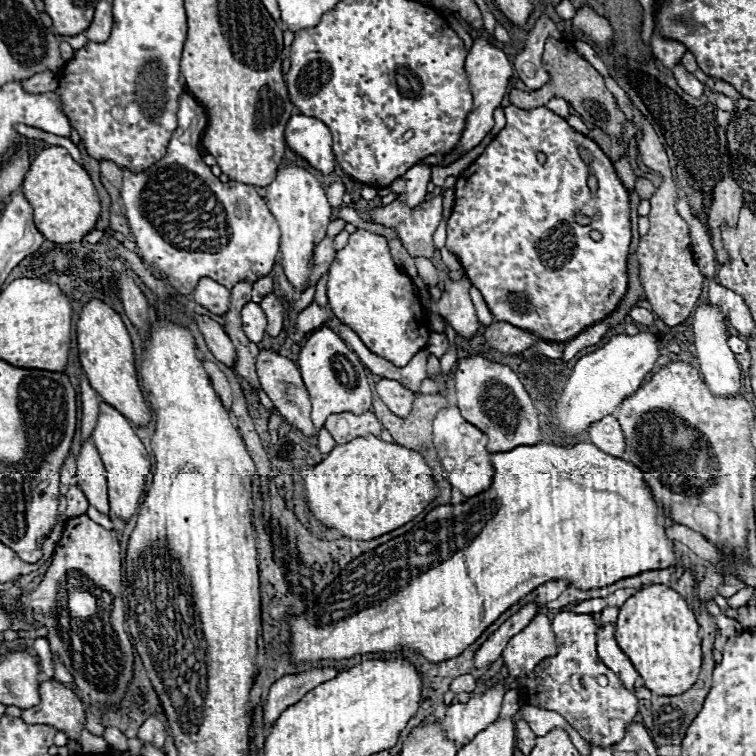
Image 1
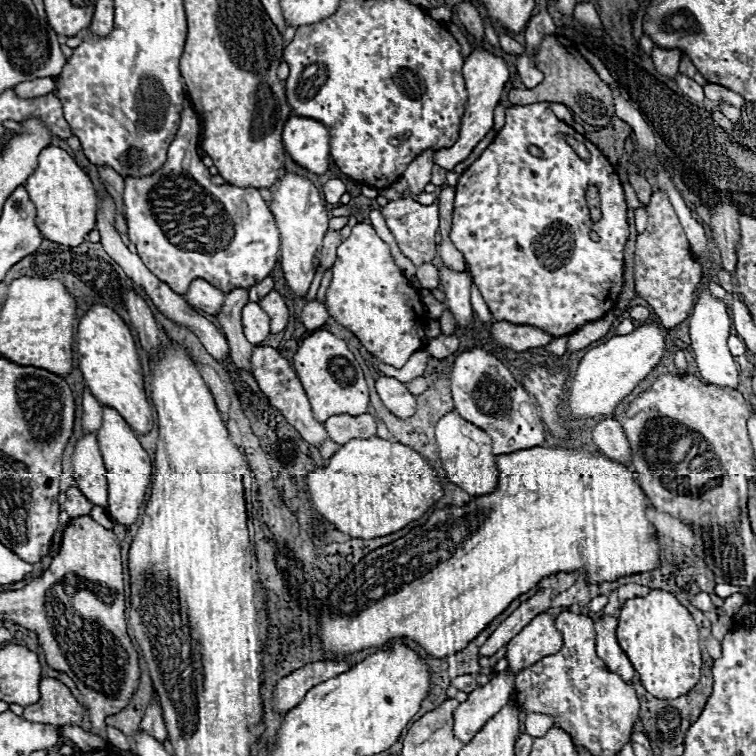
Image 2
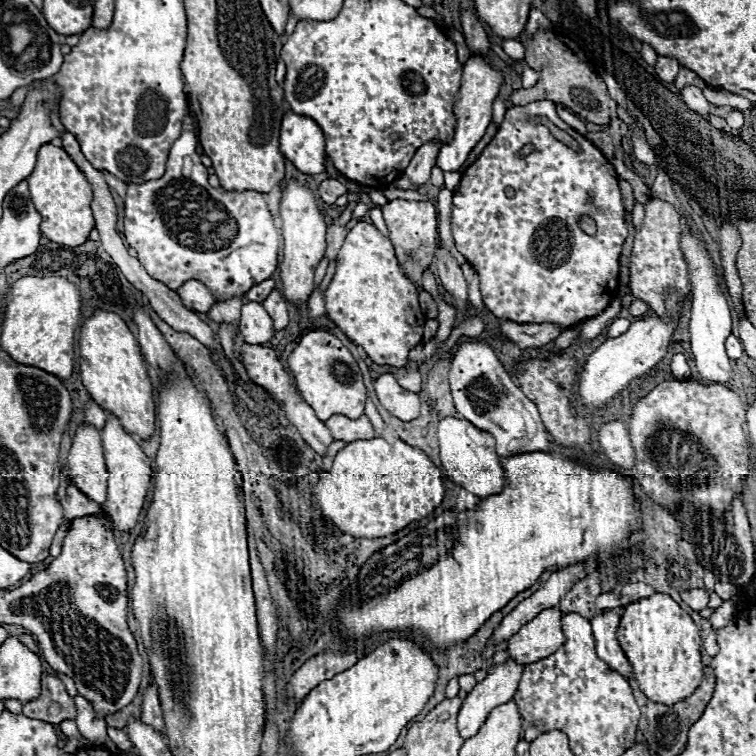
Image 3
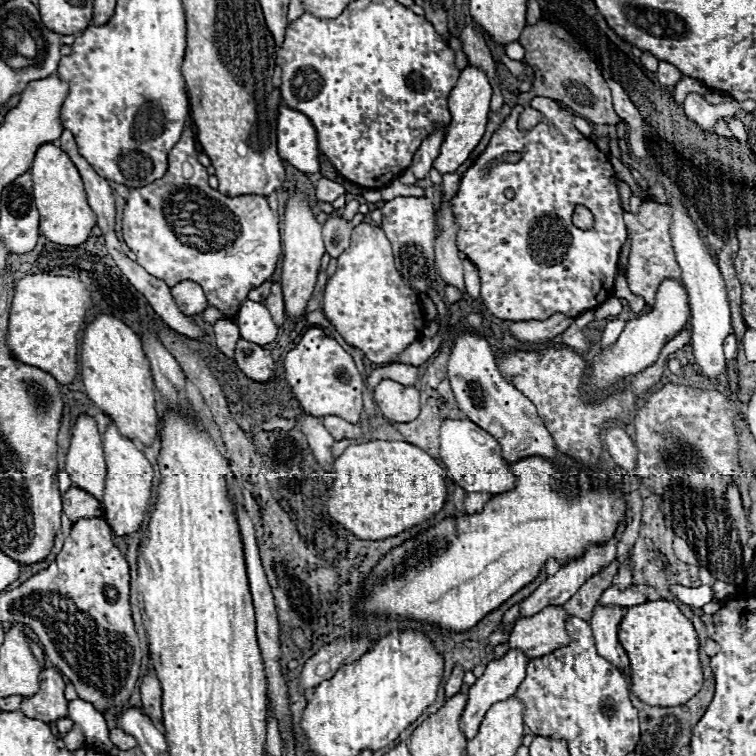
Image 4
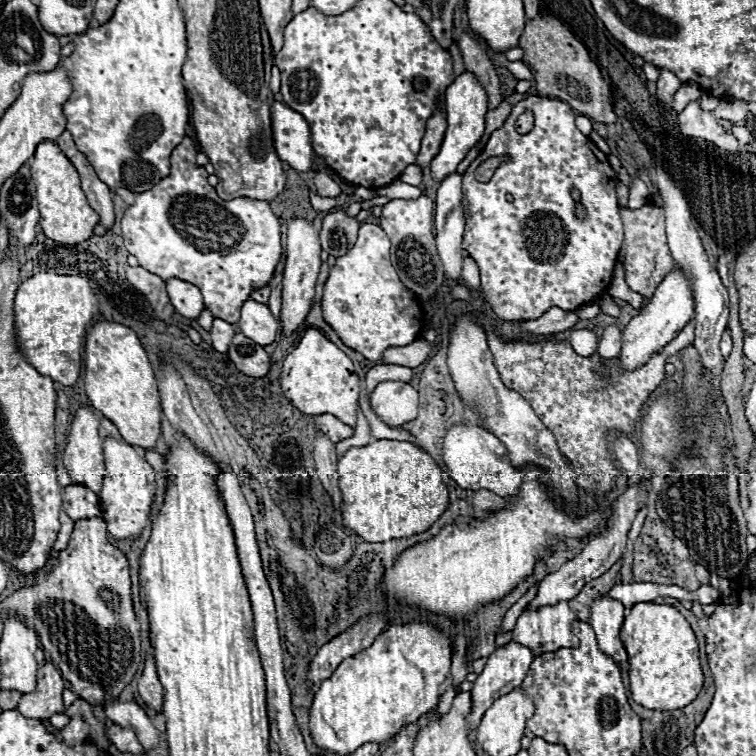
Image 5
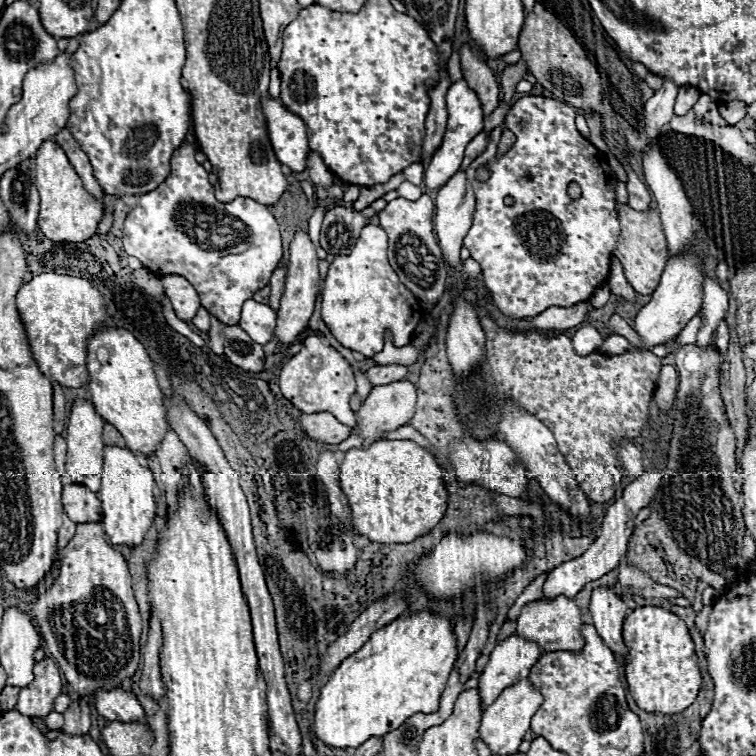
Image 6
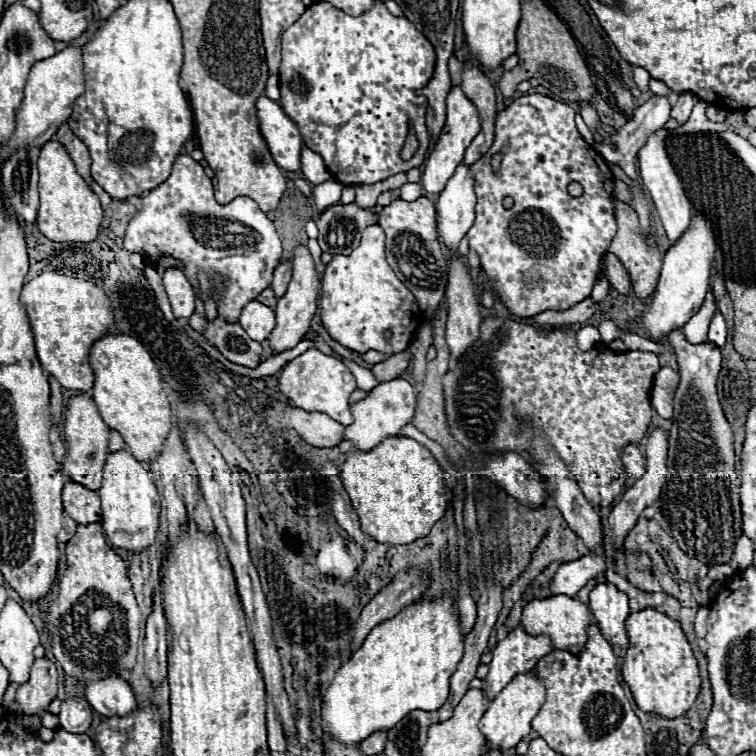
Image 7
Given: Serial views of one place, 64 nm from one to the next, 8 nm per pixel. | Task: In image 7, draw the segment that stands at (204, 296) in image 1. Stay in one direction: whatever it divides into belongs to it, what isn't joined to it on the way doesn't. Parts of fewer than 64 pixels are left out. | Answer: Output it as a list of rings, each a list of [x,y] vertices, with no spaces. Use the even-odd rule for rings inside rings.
[[[166,270],[162,282],[168,292],[174,316],[176,318],[190,318],[194,314],[196,296],[194,296],[194,290],[192,290],[190,282],[186,280],[186,276],[178,270]]]

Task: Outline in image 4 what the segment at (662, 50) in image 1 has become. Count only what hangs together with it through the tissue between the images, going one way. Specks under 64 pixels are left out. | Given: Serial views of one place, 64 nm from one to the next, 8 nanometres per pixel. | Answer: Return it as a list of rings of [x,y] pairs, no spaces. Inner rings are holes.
[[[660,60],[658,70],[656,70],[656,78],[662,86],[676,86],[676,82],[680,80],[680,70],[674,64]]]

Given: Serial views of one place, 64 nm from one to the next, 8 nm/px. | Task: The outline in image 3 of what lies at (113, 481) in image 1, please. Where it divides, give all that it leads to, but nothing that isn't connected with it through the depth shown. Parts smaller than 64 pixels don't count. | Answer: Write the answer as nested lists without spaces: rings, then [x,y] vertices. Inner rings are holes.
[[[108,412],[106,426],[100,430],[100,434],[102,434],[102,448],[104,448],[104,458],[106,458],[106,470],[108,470],[108,498],[102,510],[114,528],[128,532],[138,522],[140,510],[146,502],[146,494],[148,494],[148,486],[152,478],[150,460],[142,452],[138,442],[122,428],[120,420],[114,414]]]

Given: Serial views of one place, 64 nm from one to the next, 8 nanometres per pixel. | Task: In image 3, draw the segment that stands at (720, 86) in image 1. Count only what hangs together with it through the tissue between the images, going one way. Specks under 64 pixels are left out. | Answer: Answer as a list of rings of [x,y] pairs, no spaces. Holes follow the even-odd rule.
[[[706,86],[704,96],[710,104],[716,104],[716,106],[730,106],[730,108],[736,108],[736,110],[748,110],[752,106],[746,98],[736,96],[728,90],[722,90],[722,88],[714,88],[714,86]]]

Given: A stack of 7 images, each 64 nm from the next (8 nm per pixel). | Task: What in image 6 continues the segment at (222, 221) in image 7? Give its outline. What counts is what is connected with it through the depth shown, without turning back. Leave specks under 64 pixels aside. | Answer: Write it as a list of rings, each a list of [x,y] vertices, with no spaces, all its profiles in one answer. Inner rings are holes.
[[[184,142],[172,154],[172,172],[170,176],[152,192],[140,196],[138,206],[130,210],[124,220],[124,250],[130,256],[136,256],[144,268],[156,276],[178,274],[184,276],[200,294],[202,306],[216,316],[220,322],[234,326],[238,324],[240,308],[254,292],[268,286],[272,272],[276,270],[282,258],[282,240],[276,218],[270,214],[268,206],[252,198],[234,198],[232,202],[218,202],[214,198],[214,188],[208,182],[208,172],[194,160],[196,148]]]

